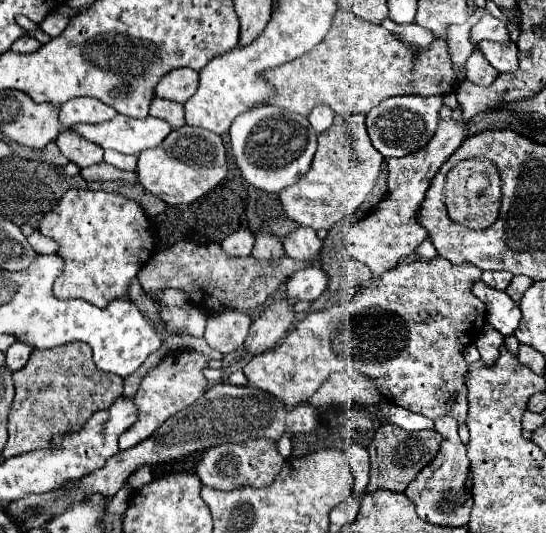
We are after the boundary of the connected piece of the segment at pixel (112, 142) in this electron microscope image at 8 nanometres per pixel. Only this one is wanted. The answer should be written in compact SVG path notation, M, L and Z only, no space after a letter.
M117 115L101 125L73 125L81 137L101 145L103 149L115 149L119 153L141 153L143 149L157 147L171 133L171 125L163 119L131 119Z

